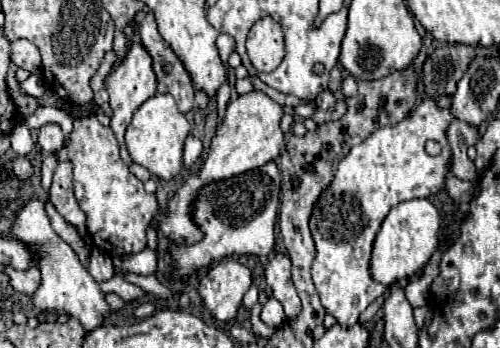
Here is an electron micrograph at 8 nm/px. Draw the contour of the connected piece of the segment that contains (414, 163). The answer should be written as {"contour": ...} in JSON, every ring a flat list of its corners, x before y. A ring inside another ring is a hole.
{"contour":[[423,99,423,103,401,123,381,127,363,143,355,145,341,159,333,183,321,193,309,223,317,247,313,283,323,307,339,325,351,327,357,323,359,315,385,291,385,285,371,277,369,259,375,235,389,209,409,199,435,195,443,189,451,163,451,147,445,135,451,121,453,115,449,109,439,109,433,99],[429,139,441,145,437,157,425,151]]}

